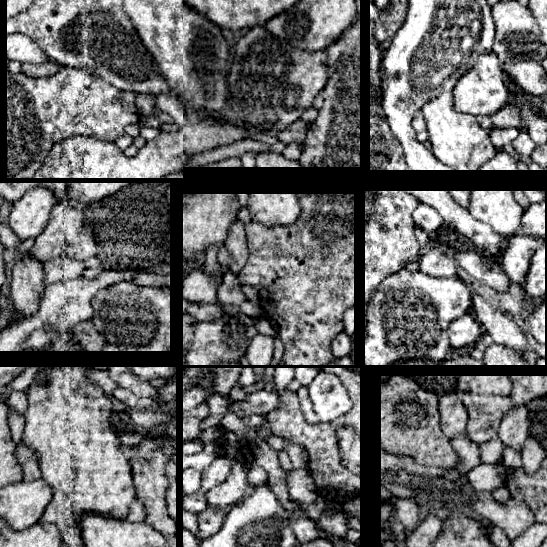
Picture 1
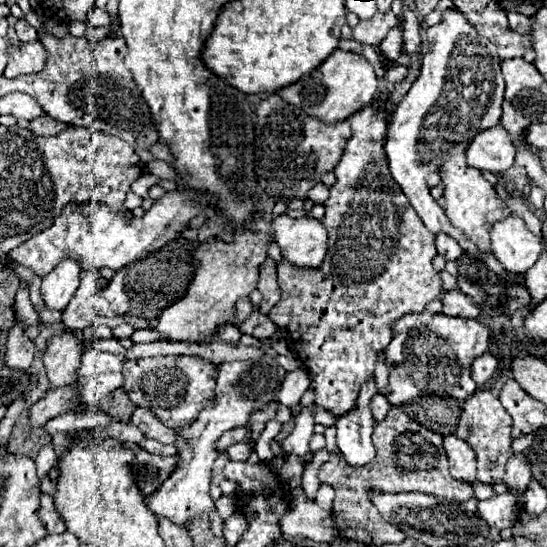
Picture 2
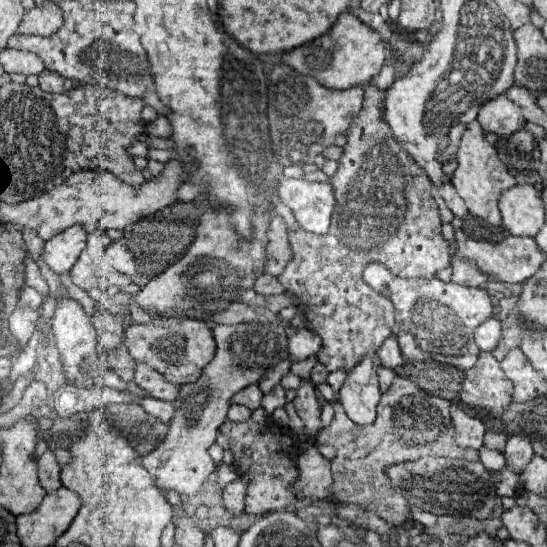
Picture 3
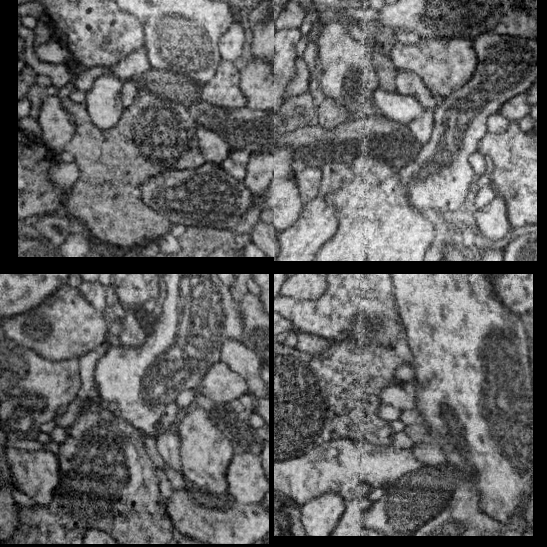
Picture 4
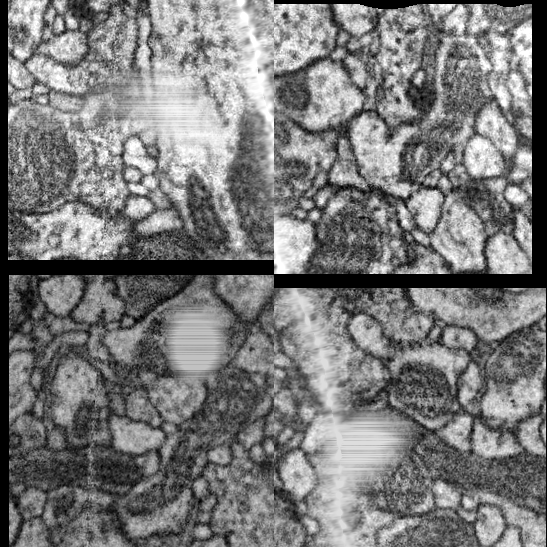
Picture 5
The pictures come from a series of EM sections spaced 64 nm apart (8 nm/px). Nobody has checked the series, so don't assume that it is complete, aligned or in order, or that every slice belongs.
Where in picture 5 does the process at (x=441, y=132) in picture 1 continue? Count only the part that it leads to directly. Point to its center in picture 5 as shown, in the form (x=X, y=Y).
(x=460, y=237)

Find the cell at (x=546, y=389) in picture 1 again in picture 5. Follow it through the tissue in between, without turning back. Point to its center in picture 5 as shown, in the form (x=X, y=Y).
(x=487, y=444)

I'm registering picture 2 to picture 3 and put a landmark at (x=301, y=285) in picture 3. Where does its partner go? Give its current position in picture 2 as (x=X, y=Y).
(x=295, y=322)

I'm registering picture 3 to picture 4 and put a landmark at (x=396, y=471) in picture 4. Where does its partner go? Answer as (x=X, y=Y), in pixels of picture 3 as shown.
(x=137, y=209)

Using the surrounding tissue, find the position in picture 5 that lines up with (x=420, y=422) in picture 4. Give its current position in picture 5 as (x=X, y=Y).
(x=166, y=187)

